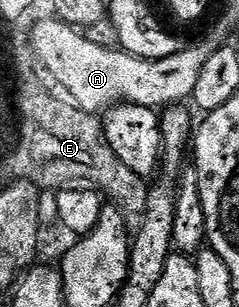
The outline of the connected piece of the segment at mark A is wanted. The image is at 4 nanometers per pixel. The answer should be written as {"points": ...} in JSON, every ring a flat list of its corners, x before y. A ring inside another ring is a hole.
{"points":[[59,18,37,19,31,42,43,71,48,71,69,92,67,95,73,104,95,114,121,102,157,110,183,105,194,94,194,86,198,86,202,66,206,66,210,54,222,44,222,40,212,36,201,44,189,43,180,53,168,58,147,61,131,56,119,47,96,46,83,31]]}

